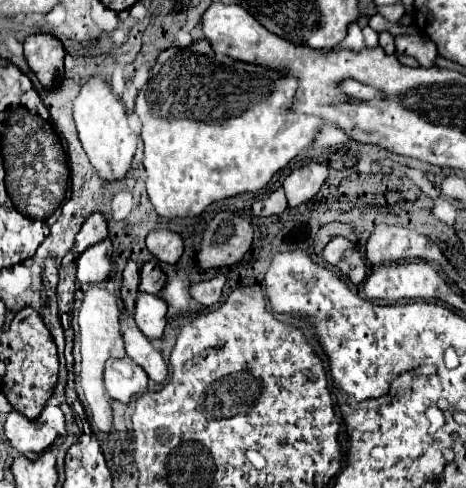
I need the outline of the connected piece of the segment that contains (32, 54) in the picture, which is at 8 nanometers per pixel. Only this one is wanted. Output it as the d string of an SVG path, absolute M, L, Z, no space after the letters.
M48 33L30 35L24 41L24 57L44 89L50 89L64 73L64 45Z

